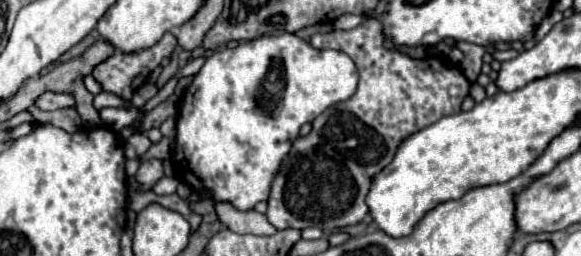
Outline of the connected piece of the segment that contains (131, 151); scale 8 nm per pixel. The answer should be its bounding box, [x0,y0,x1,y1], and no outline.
[125,132,151,160]

